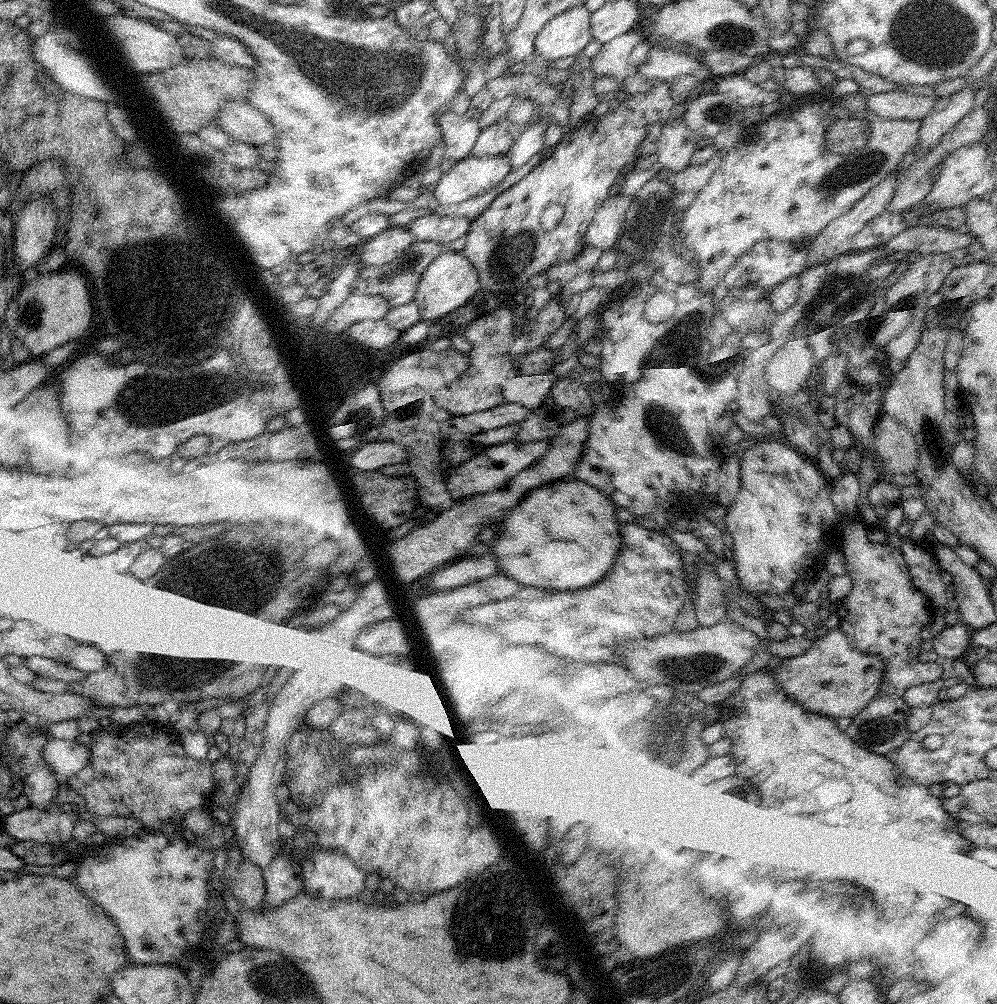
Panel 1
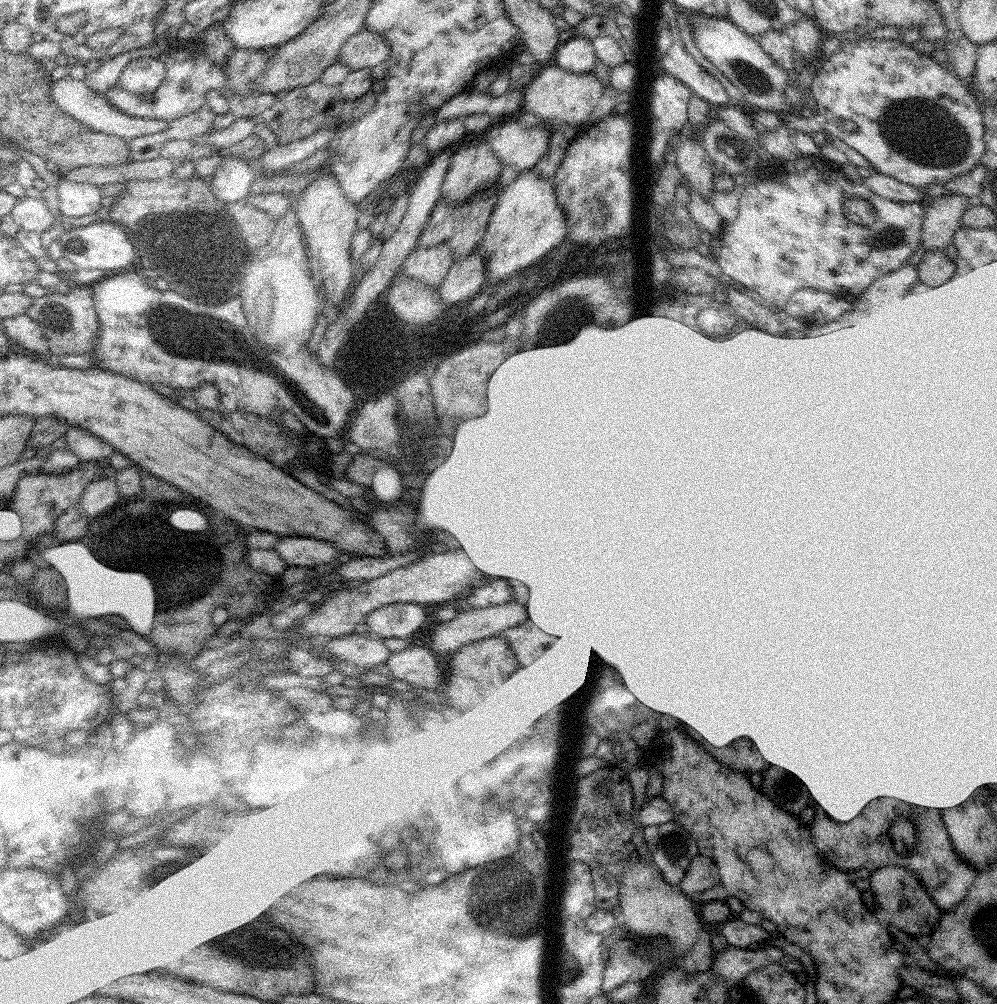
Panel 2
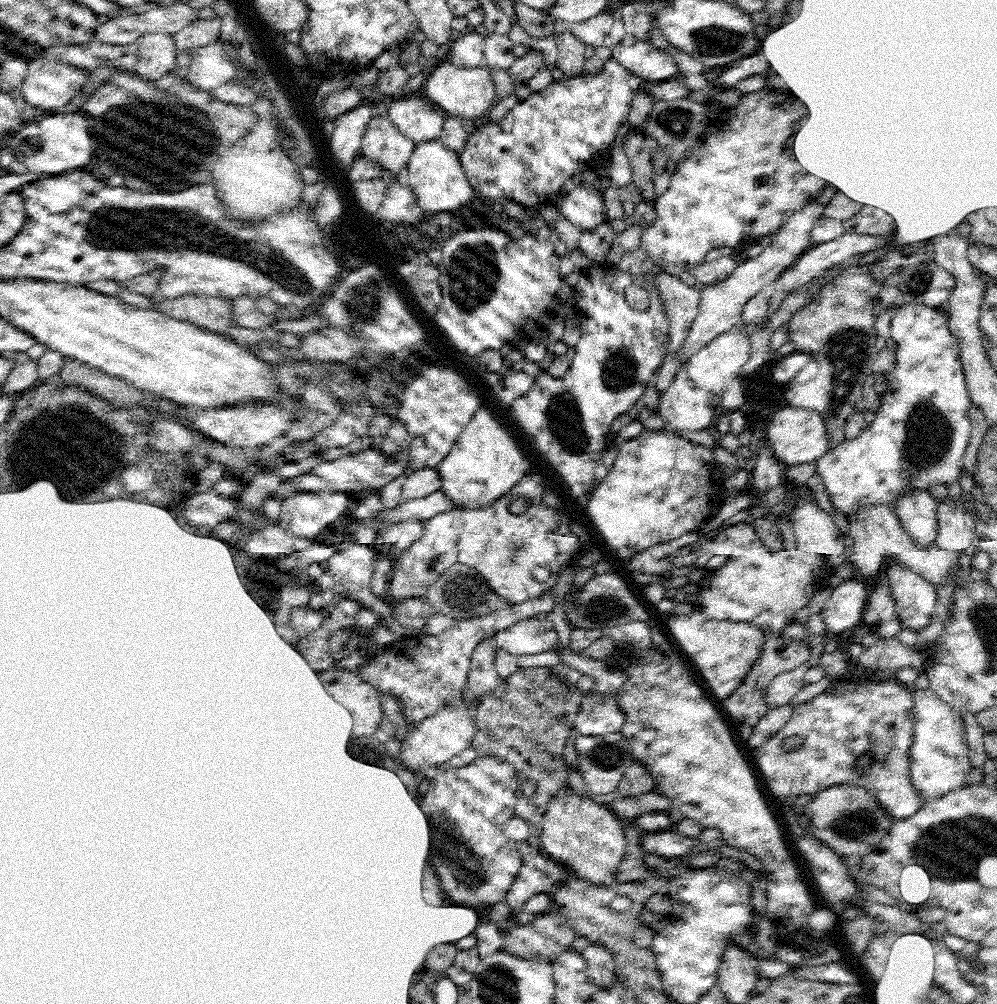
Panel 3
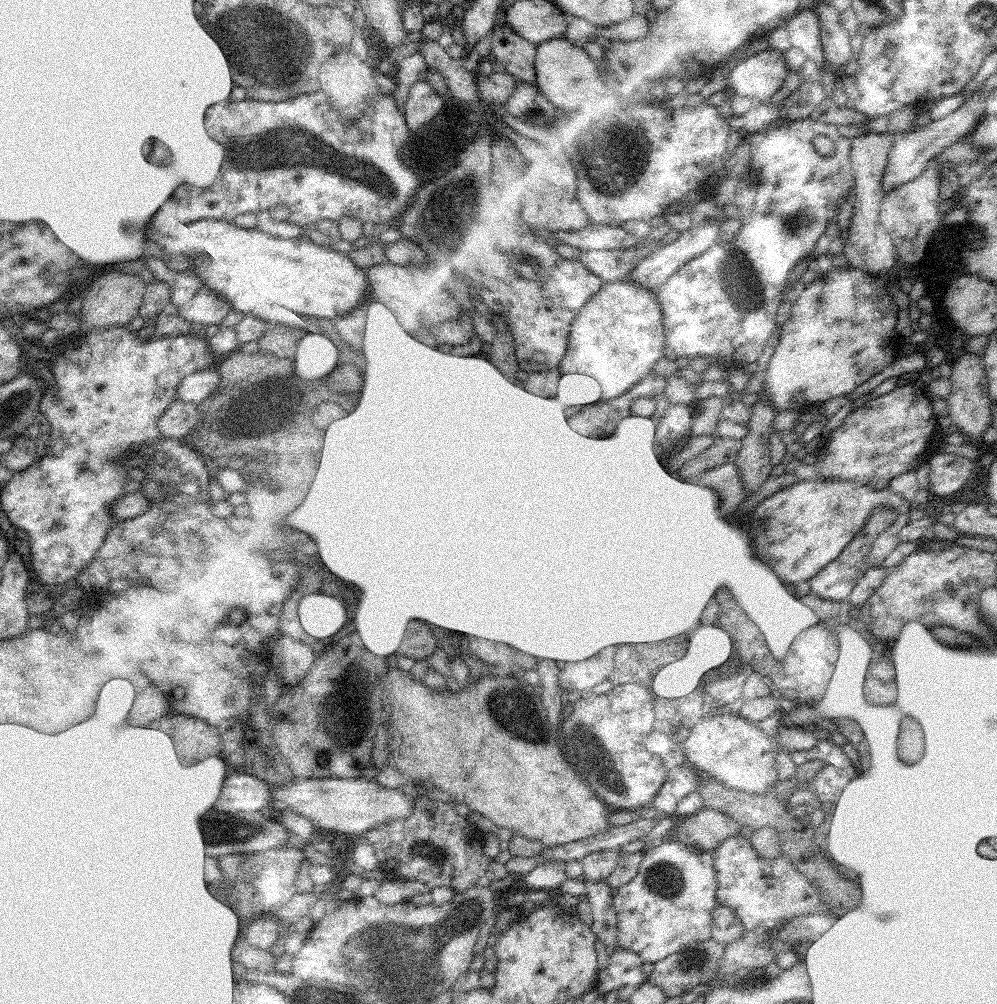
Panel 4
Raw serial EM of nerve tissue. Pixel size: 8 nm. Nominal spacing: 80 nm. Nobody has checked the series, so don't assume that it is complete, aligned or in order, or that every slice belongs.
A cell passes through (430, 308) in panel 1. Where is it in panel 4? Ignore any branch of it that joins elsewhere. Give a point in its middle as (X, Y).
(566, 77)

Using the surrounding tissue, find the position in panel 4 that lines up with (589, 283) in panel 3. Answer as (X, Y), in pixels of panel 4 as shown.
(763, 139)

